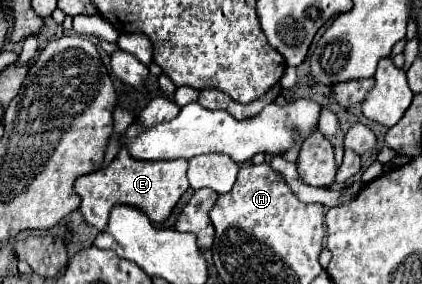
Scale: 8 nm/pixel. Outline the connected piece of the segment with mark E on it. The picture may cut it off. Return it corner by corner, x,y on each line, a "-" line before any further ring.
126,147
120,149
116,159
100,171
82,175
74,181
74,189
80,195
80,211
84,219
94,225
98,231
104,229
108,221
108,213
114,205
132,205
136,209
142,209
152,223
162,223
178,203
180,195
188,189
186,179
188,161
140,161
134,159

